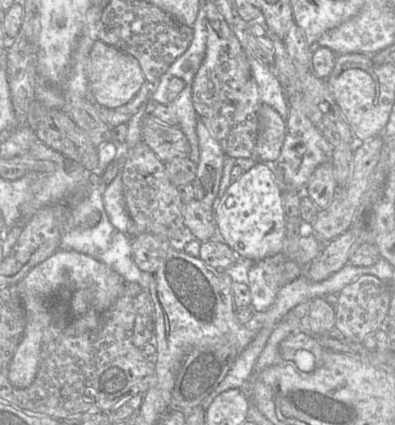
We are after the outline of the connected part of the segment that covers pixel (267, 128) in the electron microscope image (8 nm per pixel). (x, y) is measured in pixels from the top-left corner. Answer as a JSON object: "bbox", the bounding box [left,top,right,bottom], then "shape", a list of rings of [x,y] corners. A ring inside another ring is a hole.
{"bbox":[255,103,286,167],"shape":[[[261,103],[258,110],[259,132],[255,144],[258,161],[271,167],[277,161],[286,135],[286,122],[271,106]]]}

